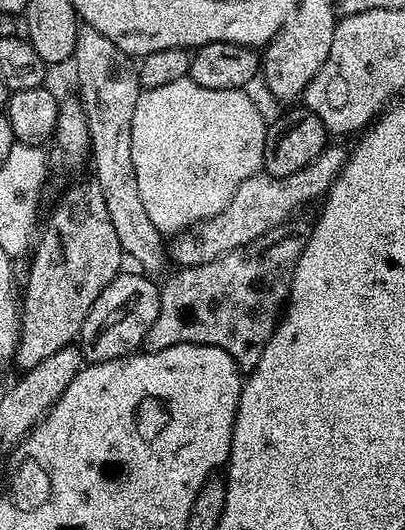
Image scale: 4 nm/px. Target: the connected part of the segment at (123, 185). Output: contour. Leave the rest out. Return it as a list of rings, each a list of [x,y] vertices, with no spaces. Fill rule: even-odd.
[[[82,23],[78,28],[77,43],[71,59],[77,74],[77,93],[89,122],[91,167],[93,178],[101,186],[106,210],[124,253],[140,265],[144,273],[156,274],[167,263],[167,248],[163,234],[150,221],[137,190],[137,174],[133,165],[132,118],[137,98],[143,89],[139,82],[138,65],[109,38]]]

